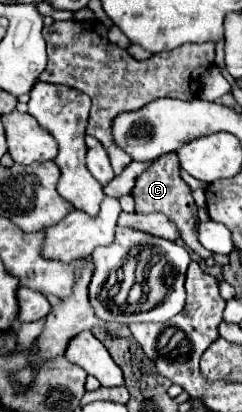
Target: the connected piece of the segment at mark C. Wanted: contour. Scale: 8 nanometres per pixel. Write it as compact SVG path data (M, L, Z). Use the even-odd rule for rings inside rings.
M163 154L161 158L157 158L135 182L135 188L131 192L131 196L135 198L135 212L141 214L151 214L151 212L161 212L165 214L179 230L181 240L185 242L187 248L191 248L195 254L199 254L203 260L211 256L209 250L205 250L199 240L197 240L197 204L191 196L191 188L187 186L187 182L181 178L181 168L179 168L179 160L175 158L175 154Z

